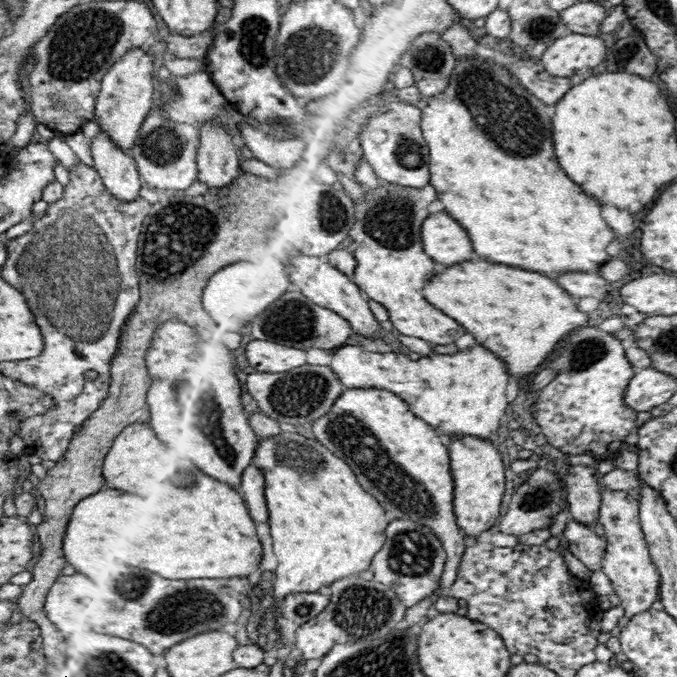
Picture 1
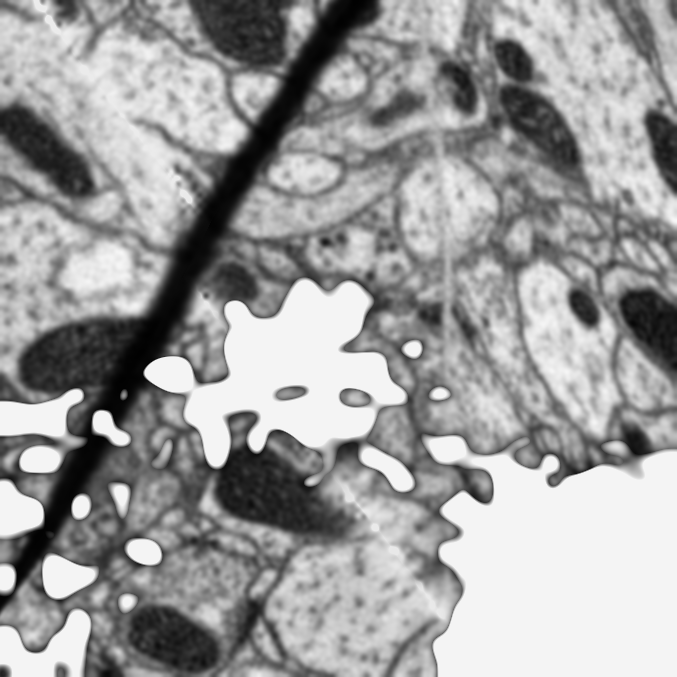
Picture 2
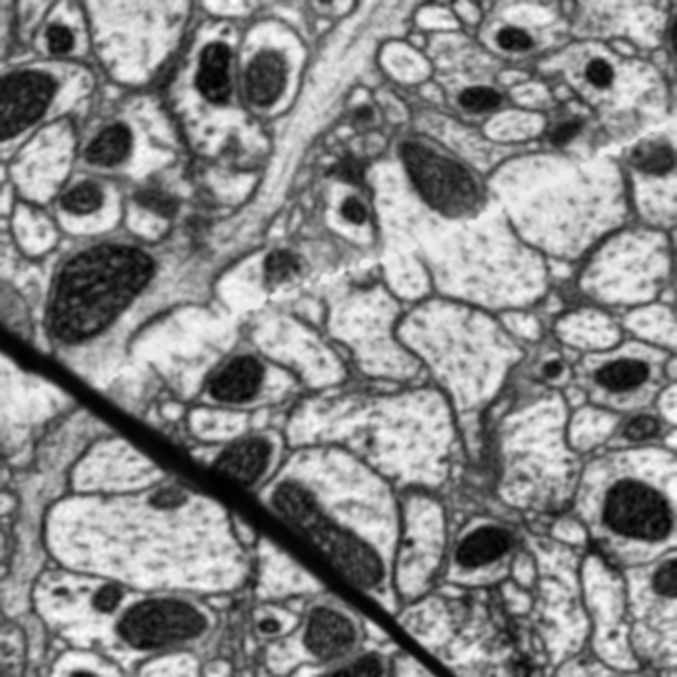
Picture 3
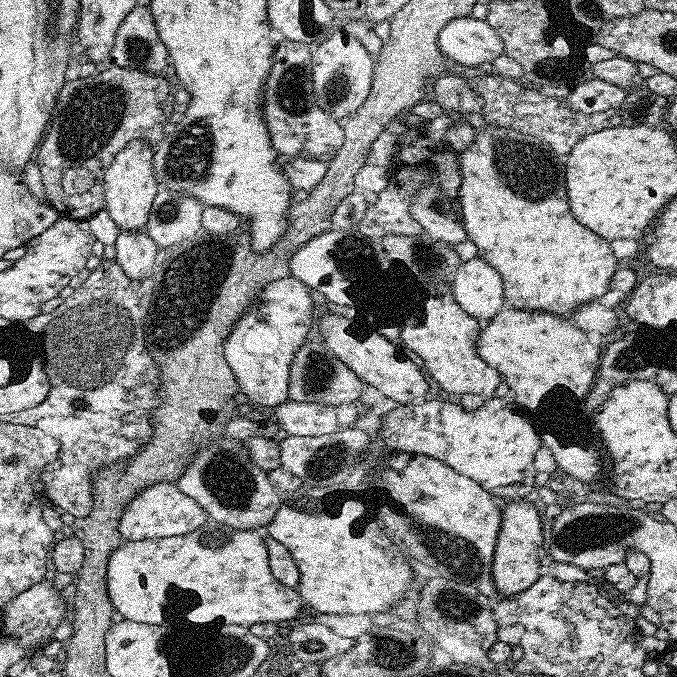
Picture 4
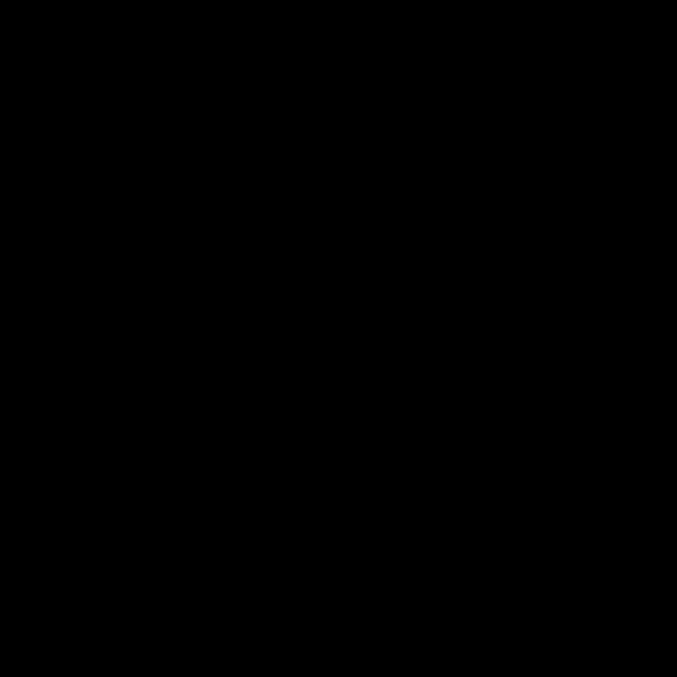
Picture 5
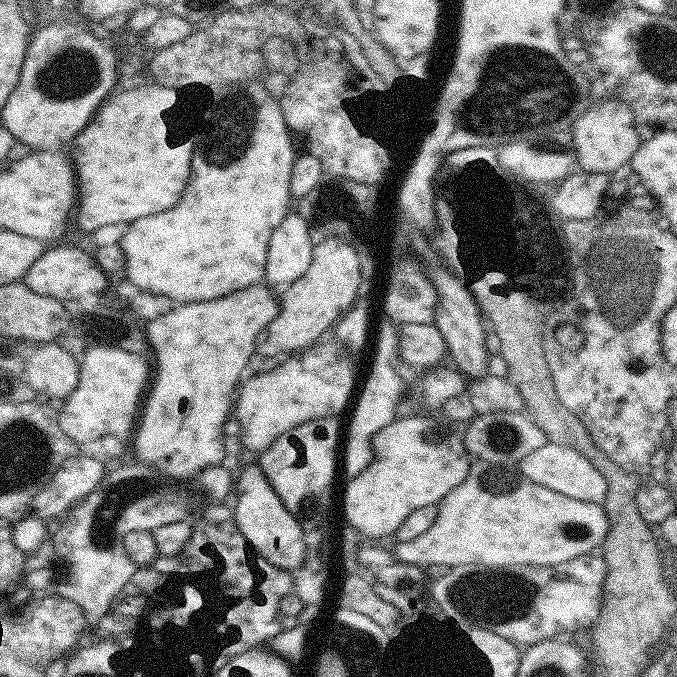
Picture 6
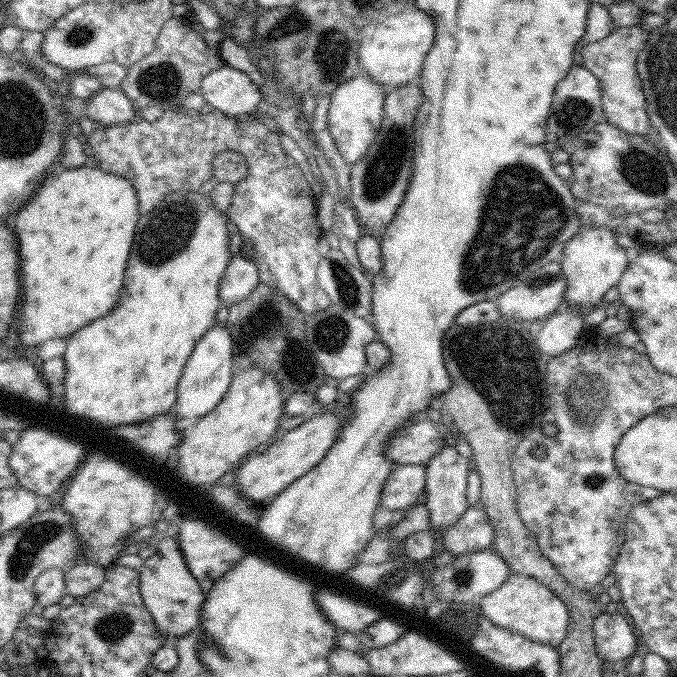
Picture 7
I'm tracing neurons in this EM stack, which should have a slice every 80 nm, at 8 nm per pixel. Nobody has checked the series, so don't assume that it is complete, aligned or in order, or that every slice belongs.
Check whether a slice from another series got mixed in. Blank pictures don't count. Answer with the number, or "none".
2

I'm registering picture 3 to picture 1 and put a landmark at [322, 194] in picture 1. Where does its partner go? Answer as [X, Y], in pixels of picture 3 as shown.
[270, 254]

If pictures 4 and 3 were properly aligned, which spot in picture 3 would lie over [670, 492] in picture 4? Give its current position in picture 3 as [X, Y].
[563, 504]

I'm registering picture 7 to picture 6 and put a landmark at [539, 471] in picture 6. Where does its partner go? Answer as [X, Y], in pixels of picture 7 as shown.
[500, 609]

